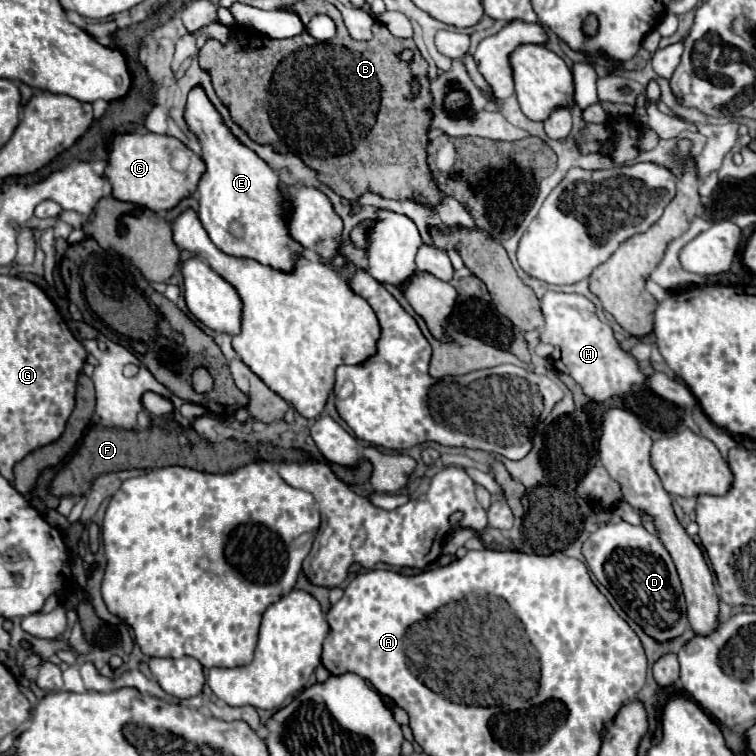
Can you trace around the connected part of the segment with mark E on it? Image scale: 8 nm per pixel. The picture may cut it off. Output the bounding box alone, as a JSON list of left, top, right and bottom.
[185,87,305,271]

